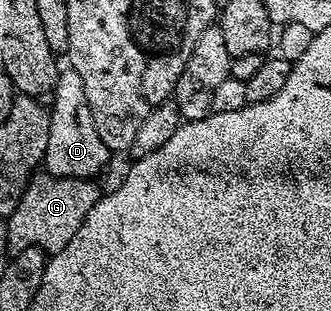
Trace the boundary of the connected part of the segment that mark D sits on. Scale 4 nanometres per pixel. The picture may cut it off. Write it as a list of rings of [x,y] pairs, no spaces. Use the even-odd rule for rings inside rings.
[[[69,68],[59,69],[58,79],[52,91],[54,103],[49,103],[50,127],[48,128],[48,148],[44,159],[45,173],[57,178],[89,178],[93,179],[112,158],[112,152],[100,140],[100,132],[96,132],[96,124],[92,124],[92,108],[88,108],[88,96],[84,96],[84,84],[80,81],[80,72]]]

